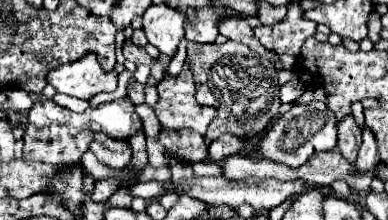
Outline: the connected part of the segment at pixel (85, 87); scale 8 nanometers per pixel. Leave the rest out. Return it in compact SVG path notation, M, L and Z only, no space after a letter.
M88 54L80 58L80 62L72 62L50 70L46 80L60 94L68 94L80 100L90 100L100 92L114 92L118 78L116 72L104 72L96 56Z

